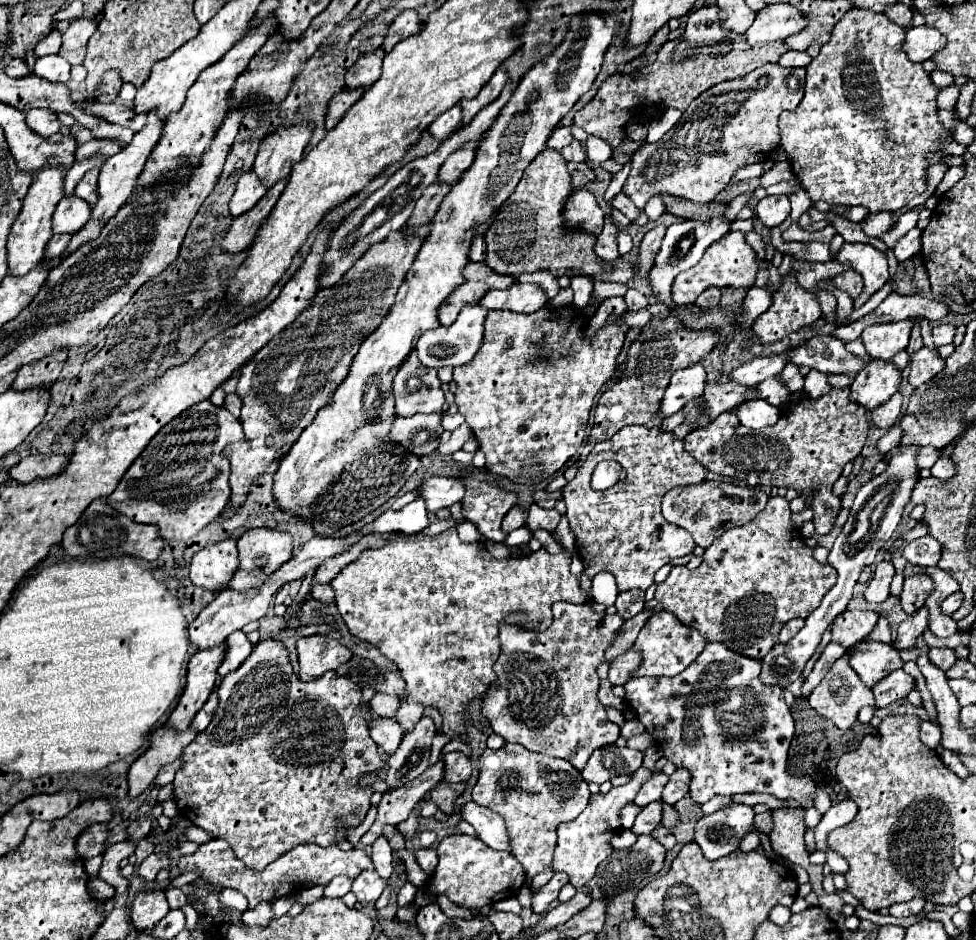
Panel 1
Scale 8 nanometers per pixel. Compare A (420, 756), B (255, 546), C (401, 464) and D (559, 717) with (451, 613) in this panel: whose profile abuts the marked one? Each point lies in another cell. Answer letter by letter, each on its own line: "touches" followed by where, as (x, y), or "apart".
A: touches (414, 727)
B: apart
C: apart
D: touches (497, 658)

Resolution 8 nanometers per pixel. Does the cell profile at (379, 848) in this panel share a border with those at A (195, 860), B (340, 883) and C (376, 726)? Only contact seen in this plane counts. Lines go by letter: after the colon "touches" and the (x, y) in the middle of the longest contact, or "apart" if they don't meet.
A: touches (372, 862)
B: apart
C: apart

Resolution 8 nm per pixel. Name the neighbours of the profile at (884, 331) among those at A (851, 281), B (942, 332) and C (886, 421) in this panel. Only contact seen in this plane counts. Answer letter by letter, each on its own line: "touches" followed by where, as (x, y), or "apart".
A: apart
B: apart
C: apart

